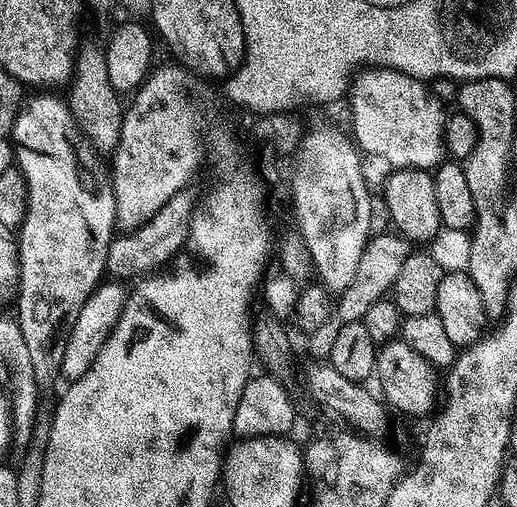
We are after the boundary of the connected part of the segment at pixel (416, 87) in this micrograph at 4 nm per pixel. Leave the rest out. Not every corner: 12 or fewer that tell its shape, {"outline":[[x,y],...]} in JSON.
{"outline":[[359,71],[352,136],[391,169],[443,163],[448,112],[423,81]]}

